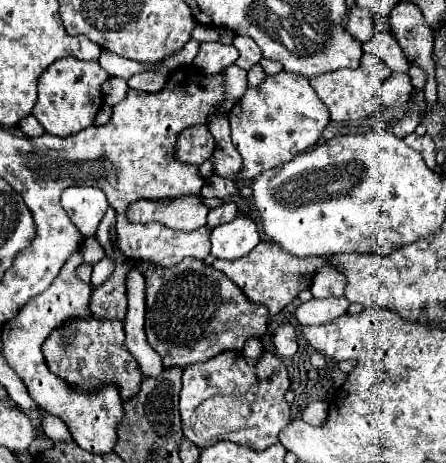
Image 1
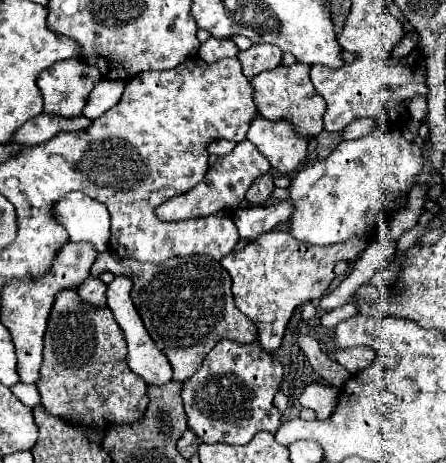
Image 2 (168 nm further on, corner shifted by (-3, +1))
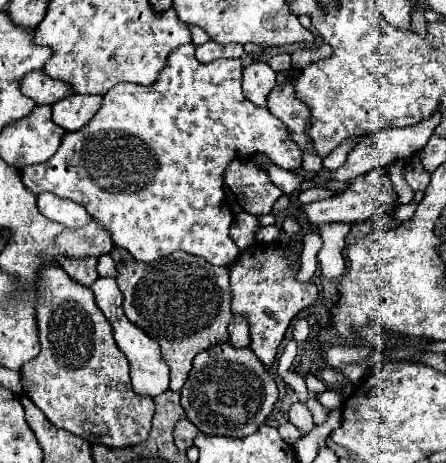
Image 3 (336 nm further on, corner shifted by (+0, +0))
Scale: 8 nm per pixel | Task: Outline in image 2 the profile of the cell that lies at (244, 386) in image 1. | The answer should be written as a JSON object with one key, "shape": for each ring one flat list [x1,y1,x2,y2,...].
{"shape":[[221,340,201,362,199,370,183,382,181,398,189,418,189,428,205,444,243,446,257,432,277,432,281,412,273,406,273,396,281,384,283,366,269,352,259,350,257,342,237,344]]}

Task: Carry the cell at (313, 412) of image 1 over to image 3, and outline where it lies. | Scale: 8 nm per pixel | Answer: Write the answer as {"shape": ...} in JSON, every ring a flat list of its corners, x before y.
{"shape":[[294,403,294,405,290,407,290,411,288,411,288,417,290,417,290,421,292,421,304,435,314,427,314,423,312,423,312,413,308,411,308,407,306,407,304,403]]}

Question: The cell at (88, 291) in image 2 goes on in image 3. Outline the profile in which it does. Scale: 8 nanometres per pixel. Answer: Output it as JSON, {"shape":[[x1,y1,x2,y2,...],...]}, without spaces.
{"shape":[[86,257,86,259,60,259,60,267,80,285,84,287,92,287,92,283,96,283,98,273,96,273,96,263,98,259]]}

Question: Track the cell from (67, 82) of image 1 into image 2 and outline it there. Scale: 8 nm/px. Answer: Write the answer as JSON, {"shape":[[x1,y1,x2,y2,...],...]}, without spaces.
{"shape":[[77,58,55,62,37,78,37,86,45,100,43,112,65,118,81,116,87,96,99,80,99,70,95,66,85,66]]}

